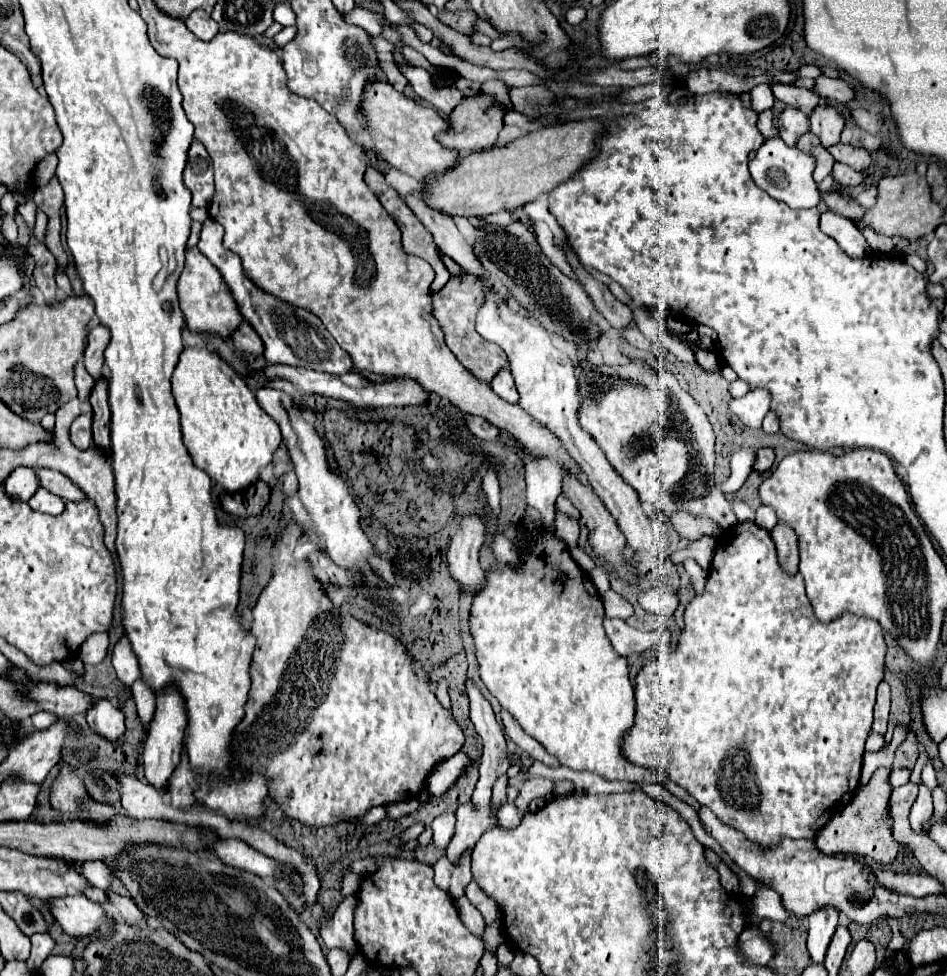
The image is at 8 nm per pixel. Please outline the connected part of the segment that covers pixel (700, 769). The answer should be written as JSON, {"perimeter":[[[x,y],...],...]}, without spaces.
{"perimeter":[[[755,522],[735,524],[733,528],[725,530],[717,540],[717,550],[711,560],[705,590],[687,604],[685,628],[677,640],[675,650],[671,650],[669,654],[661,654],[653,662],[645,664],[635,678],[635,722],[623,736],[621,756],[635,766],[643,766],[649,770],[666,770],[669,780],[685,788],[701,806],[707,806],[711,812],[719,816],[719,820],[737,828],[753,842],[769,846],[783,836],[813,840],[817,832],[837,812],[841,812],[841,808],[845,808],[851,802],[859,786],[863,746],[873,724],[875,690],[877,684],[883,680],[885,652],[887,646],[883,640],[883,630],[877,624],[877,620],[843,612],[829,624],[819,622],[805,594],[803,576],[799,572],[791,576],[779,566],[775,542],[771,540],[769,532],[757,526]]]}

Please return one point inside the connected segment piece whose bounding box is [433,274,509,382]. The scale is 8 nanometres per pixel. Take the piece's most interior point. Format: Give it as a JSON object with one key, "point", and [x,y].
{"point":[455,306]}

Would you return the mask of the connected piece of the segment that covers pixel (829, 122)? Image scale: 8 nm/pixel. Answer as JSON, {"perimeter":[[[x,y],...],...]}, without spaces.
{"perimeter":[[[819,104],[811,112],[809,122],[811,122],[811,132],[821,138],[821,144],[825,144],[825,148],[839,142],[839,134],[845,126],[845,118],[841,116],[841,112],[829,104]]]}

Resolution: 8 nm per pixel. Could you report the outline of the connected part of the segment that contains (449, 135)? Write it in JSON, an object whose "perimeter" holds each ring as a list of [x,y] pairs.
{"perimeter":[[[477,94],[471,98],[465,98],[449,116],[447,116],[447,124],[451,124],[451,130],[441,130],[437,134],[437,142],[445,148],[457,150],[459,154],[469,154],[469,152],[479,152],[479,150],[487,150],[493,148],[497,142],[497,134],[503,128],[503,106],[487,96],[487,94]]]}

